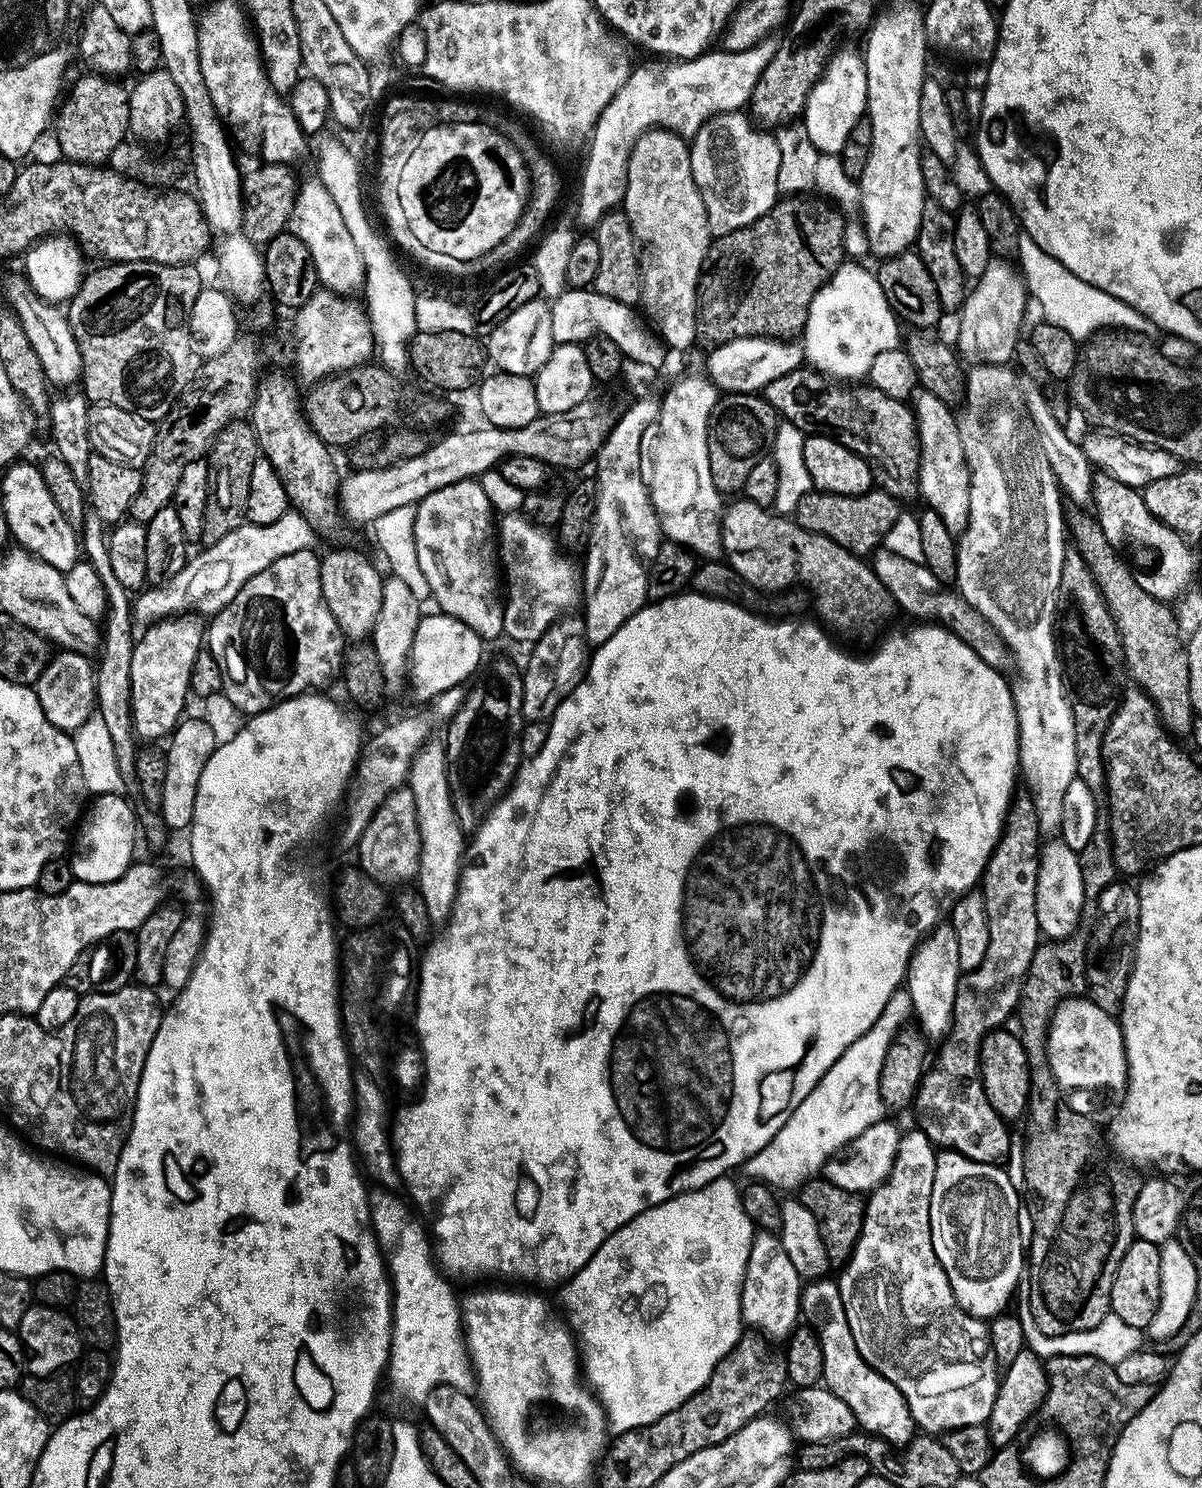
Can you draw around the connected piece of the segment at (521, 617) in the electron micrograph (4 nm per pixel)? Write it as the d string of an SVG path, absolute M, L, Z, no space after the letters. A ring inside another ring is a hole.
M504 514L498 520L498 560L502 565L502 580L506 585L506 599L504 600L504 636L512 640L528 640L527 642L535 642L539 636L546 634L548 627L557 620L561 619L565 614L571 613L573 610L579 609L582 604L582 576L578 571L578 564L571 560L562 551L561 545L558 543L557 537L553 535L547 528L539 528L534 522L530 522L527 516L523 514Z

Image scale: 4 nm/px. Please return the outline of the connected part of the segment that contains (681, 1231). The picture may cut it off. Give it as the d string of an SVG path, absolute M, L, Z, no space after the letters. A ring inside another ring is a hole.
M719 1176L717 1180L706 1186L684 1192L681 1196L675 1196L658 1206L642 1210L642 1214L630 1218L630 1222L614 1230L614 1234L610 1234L610 1238L606 1238L606 1242L598 1246L590 1262L586 1262L586 1266L582 1266L582 1270L578 1270L578 1274L574 1274L572 1279L563 1285L564 1308L568 1311L566 1320L574 1329L579 1343L583 1345L582 1375L588 1387L596 1393L596 1399L603 1405L613 1433L619 1434L635 1428L645 1428L647 1424L653 1424L655 1420L662 1418L662 1414L670 1414L670 1410L682 1406L686 1398L690 1398L698 1389L706 1386L718 1362L722 1362L722 1358L726 1358L729 1350L739 1342L742 1335L740 1299L742 1298L743 1279L746 1278L747 1262L750 1259L753 1235L754 1221L746 1214L741 1189L738 1184L736 1188L732 1178Z

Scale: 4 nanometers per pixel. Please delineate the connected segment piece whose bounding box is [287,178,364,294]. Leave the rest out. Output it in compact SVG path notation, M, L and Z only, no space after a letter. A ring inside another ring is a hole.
M312 178L299 185L296 201L288 219L287 231L293 232L310 250L310 258L314 262L316 279L321 289L337 294L359 293L364 287L364 263L358 254L358 246L354 246L354 238L346 230L346 222L342 222L342 214L338 214L338 206L326 190L319 178Z

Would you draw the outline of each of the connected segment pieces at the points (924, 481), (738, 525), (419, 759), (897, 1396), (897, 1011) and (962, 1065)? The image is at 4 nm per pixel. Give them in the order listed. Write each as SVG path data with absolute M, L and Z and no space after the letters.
M919 389L915 393L915 400L914 421L917 430L917 448L919 450L917 489L919 495L922 494L923 498L928 502L927 507L940 515L942 522L946 522L946 526L953 534L959 534L964 531L964 521L968 518L969 484L964 451L956 428L956 416L953 414L951 407L924 389Z
M747 498L736 499L740 500L734 501L729 508L727 505L719 517L720 547L723 559L742 577L749 588L759 588L761 592L771 594L795 589L797 585L803 586L814 597L814 612L816 608L815 615L819 623L829 633L837 637L845 636L848 640L870 639L875 634L880 619L894 612L892 596L884 583L876 577L871 563L864 561L863 564L860 561L863 559L857 553L847 552L845 548L838 546L838 542L830 542L830 538L806 530L787 515L777 514L765 505L755 504Z
M429 742L420 749L420 753L412 759L406 784L412 789L414 806L418 810L420 866L415 883L422 902L426 902L426 914L430 914L433 925L443 926L447 924L456 901L466 855L466 834L458 826L458 818L454 814L443 743Z
M832 1278L805 1283L803 1299L808 1302L816 1300L816 1312L820 1315L818 1335L824 1355L823 1385L850 1406L857 1425L864 1432L882 1437L894 1448L911 1443L918 1432L913 1409L909 1408L901 1391L884 1375L878 1374L869 1366L862 1354L858 1354L858 1342L854 1342L854 1334L850 1334L850 1326L846 1322L846 1310L842 1306L839 1283Z
M901 986L882 1010L878 1022L874 1022L874 1026L870 1026L870 1030L866 1030L866 1034L862 1034L862 1038L858 1038L858 1042L851 1044L842 1058L834 1062L818 1086L794 1110L794 1114L790 1114L786 1126L774 1134L765 1148L746 1161L746 1169L753 1181L767 1184L773 1190L799 1190L817 1177L824 1165L866 1128L883 1119L886 1105L880 1092L880 1075L892 1043L907 1025L904 1023L908 1019L911 1021L913 1016L912 999L907 987Z
M1017 795L1008 810L1008 818L1004 821L1004 833L1000 836L996 849L992 851L992 857L982 877L986 918L990 922L990 946L986 946L986 958L982 958L982 962L974 970L961 975L954 998L950 1038L939 1045L940 1057L936 1060L936 1069L933 1072L932 1069L925 1071L915 1098L915 1103L920 1104L921 1110L928 1115L926 1131L937 1145L983 1164L999 1165L1000 1159L1012 1148L1012 1140L1008 1137L1009 1125L997 1114L994 1106L990 1106L990 1098L986 1098L984 1082L980 1078L980 1044L989 1032L1007 1025L1011 1016L1013 1019L1014 1013L1020 1007L1024 977L1028 975L1028 967L1034 958L1036 947L1042 943L1038 914L1034 910L1042 851L1040 839L1042 833L1032 796Z

